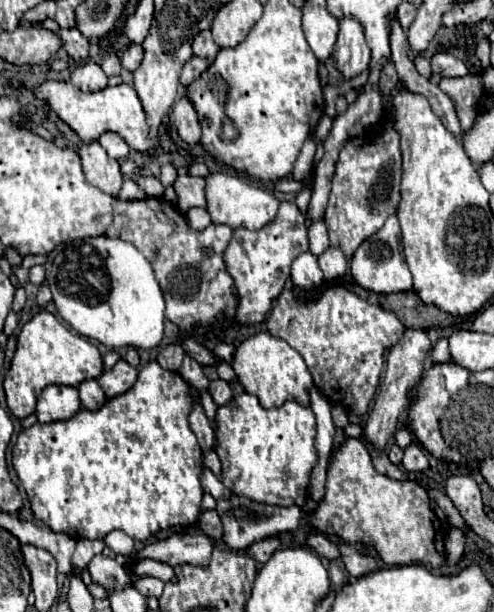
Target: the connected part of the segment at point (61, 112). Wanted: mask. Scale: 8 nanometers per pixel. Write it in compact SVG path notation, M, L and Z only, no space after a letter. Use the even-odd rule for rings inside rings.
M47 79L47 81L39 83L31 93L33 93L35 97L39 97L41 101L45 101L45 103L47 103L47 107L49 107L51 111L55 111L55 113L59 115L59 119L61 119L63 123L67 123L67 125L69 125L69 127L79 135L79 139L81 139L83 143L91 143L91 141L95 141L99 135L103 135L103 133L107 133L107 131L113 131L113 133L121 135L121 137L127 141L127 145L129 145L129 147L133 147L133 149L137 149L137 151L141 151L141 153L145 153L145 151L149 151L153 145L159 145L159 143L161 143L161 131L163 131L163 127L159 129L159 135L157 135L155 139L151 139L151 137L149 137L143 107L141 107L139 97L137 97L137 93L135 93L135 89L133 89L131 85L121 83L121 85L117 85L117 87L105 87L105 89L101 89L101 91L83 93L79 87L71 85L71 81Z

